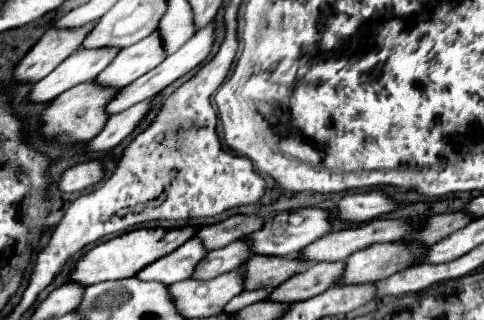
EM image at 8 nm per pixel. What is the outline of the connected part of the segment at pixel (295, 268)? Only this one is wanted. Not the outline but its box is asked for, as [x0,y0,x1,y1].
[244,255,308,289]

